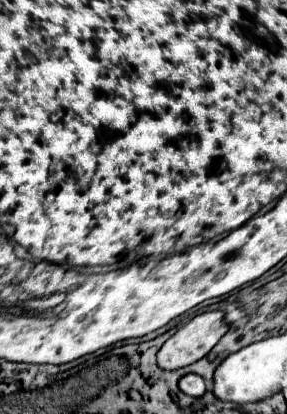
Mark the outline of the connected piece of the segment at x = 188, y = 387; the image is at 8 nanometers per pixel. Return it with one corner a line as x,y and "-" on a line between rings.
185,374
181,380
179,380
179,388
185,392
185,394
189,394
189,396
195,396
195,398
199,398
199,396
203,396
205,394
205,382
203,382
203,378
201,376
197,376
197,374

